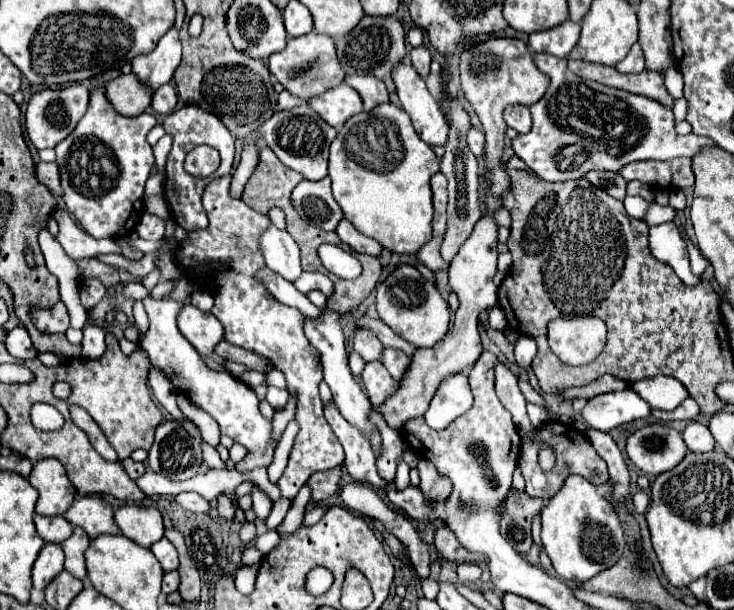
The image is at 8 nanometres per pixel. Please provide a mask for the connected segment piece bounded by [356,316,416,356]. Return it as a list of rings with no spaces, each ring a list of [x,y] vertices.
[[[362,316],[360,320],[356,320],[356,324],[370,328],[370,330],[380,338],[380,342],[382,342],[384,346],[400,348],[402,352],[406,352],[406,356],[412,356],[412,354],[416,352],[416,346],[414,346],[414,344],[410,344],[410,342],[406,342],[404,338],[396,336],[396,334],[394,334],[384,322],[380,322],[380,320],[372,320],[372,318],[368,318],[368,316]]]

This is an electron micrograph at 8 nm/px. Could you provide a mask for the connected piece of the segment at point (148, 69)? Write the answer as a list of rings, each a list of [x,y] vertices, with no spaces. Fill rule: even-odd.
[[[170,28],[150,54],[140,54],[132,58],[132,72],[138,82],[156,90],[160,84],[170,82],[176,66],[180,64],[180,38],[178,30]]]

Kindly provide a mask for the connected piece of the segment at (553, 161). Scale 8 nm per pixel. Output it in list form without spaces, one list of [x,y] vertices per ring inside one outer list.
[[[534,54],[534,64],[550,76],[550,88],[544,94],[542,100],[530,106],[532,112],[532,130],[528,134],[520,134],[512,140],[512,148],[516,156],[520,156],[526,166],[538,174],[544,180],[556,182],[556,180],[572,180],[582,178],[590,170],[614,170],[618,172],[622,166],[636,162],[636,160],[672,160],[678,156],[696,156],[696,152],[702,152],[704,148],[714,146],[712,140],[706,136],[678,136],[674,130],[674,114],[672,110],[664,108],[656,100],[650,100],[646,96],[630,94],[624,90],[616,90],[592,80],[584,80],[568,70],[566,60],[548,56],[548,54]]]

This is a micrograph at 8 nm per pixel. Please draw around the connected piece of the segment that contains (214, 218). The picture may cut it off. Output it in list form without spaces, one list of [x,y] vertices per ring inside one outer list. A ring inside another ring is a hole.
[[[230,174],[228,176],[222,176],[222,178],[214,178],[208,188],[204,188],[204,196],[202,196],[202,204],[204,204],[204,210],[208,214],[208,228],[204,230],[196,230],[196,232],[190,232],[188,234],[188,240],[180,244],[180,248],[176,250],[176,258],[178,262],[186,268],[186,272],[196,278],[200,284],[202,282],[208,282],[212,288],[216,288],[214,292],[214,308],[212,308],[212,314],[220,320],[220,324],[224,326],[224,340],[230,342],[230,344],[236,344],[244,350],[250,350],[250,352],[256,352],[268,360],[272,360],[272,364],[284,372],[286,376],[286,382],[288,382],[288,390],[290,392],[296,392],[296,398],[298,398],[298,406],[296,406],[296,420],[300,422],[300,432],[294,440],[294,448],[290,452],[290,460],[288,460],[288,466],[282,474],[282,478],[278,480],[278,488],[282,492],[284,498],[292,500],[298,490],[306,484],[306,480],[318,472],[318,470],[328,470],[328,468],[336,468],[344,462],[344,450],[338,442],[338,438],[334,436],[332,428],[328,428],[326,420],[324,420],[324,414],[322,414],[322,400],[320,400],[320,394],[318,394],[318,384],[322,380],[322,366],[320,366],[320,354],[312,348],[312,344],[308,342],[308,338],[304,336],[304,330],[302,330],[302,314],[300,310],[296,308],[290,308],[286,304],[280,304],[270,292],[266,292],[266,288],[262,284],[258,284],[254,280],[254,272],[258,268],[264,266],[264,258],[262,258],[262,252],[260,252],[260,246],[258,246],[258,238],[260,234],[270,226],[270,218],[266,214],[260,214],[256,210],[252,210],[248,204],[244,204],[242,200],[232,200],[228,196],[228,188],[230,188]],[[210,262],[220,262],[220,264],[228,264],[228,270],[220,270],[216,274],[202,274],[204,266],[210,264]]]

